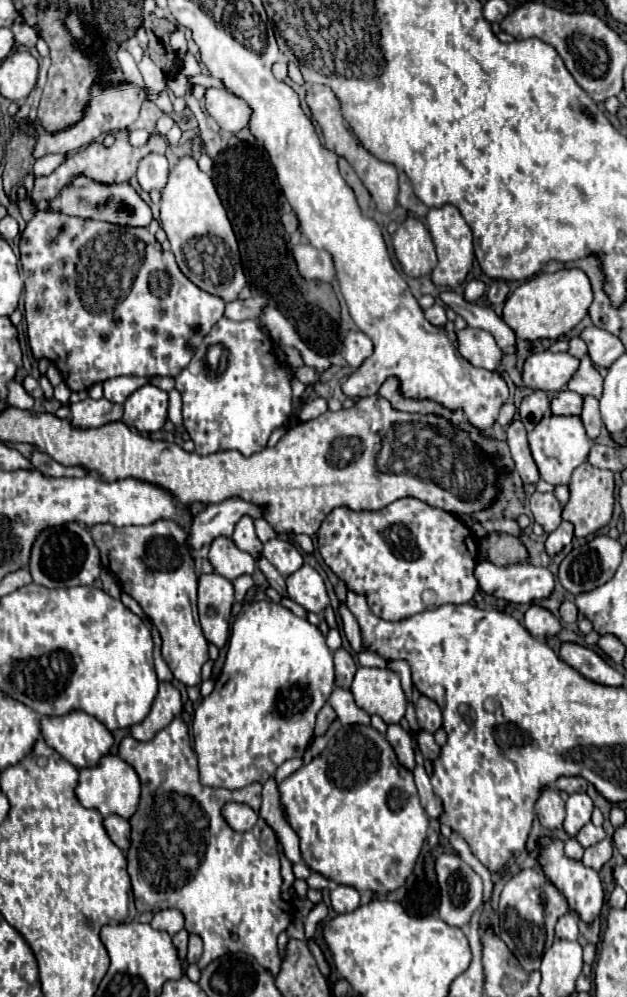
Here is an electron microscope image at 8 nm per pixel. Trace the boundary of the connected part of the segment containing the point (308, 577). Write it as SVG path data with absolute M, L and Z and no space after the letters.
M307 564L287 578L289 596L305 610L321 614L329 606L329 596L319 572Z

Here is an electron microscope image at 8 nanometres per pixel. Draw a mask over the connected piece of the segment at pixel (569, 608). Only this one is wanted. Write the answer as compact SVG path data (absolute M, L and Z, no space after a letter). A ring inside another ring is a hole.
M569 600L561 602L561 606L559 606L559 614L561 614L561 620L563 620L565 624L573 624L573 622L577 622L577 606L575 606L573 602L569 602Z

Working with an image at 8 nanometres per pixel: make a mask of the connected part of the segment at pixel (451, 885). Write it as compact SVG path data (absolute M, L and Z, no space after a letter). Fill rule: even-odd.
M441 854L435 862L441 888L439 916L449 926L469 924L483 898L483 882L457 854Z

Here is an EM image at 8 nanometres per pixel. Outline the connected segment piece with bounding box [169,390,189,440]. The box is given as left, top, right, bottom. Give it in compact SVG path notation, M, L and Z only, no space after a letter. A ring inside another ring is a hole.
M171 390L169 392L169 420L177 426L177 430L181 432L183 440L189 440L185 428L183 428L183 418L181 418L181 394L177 390Z

